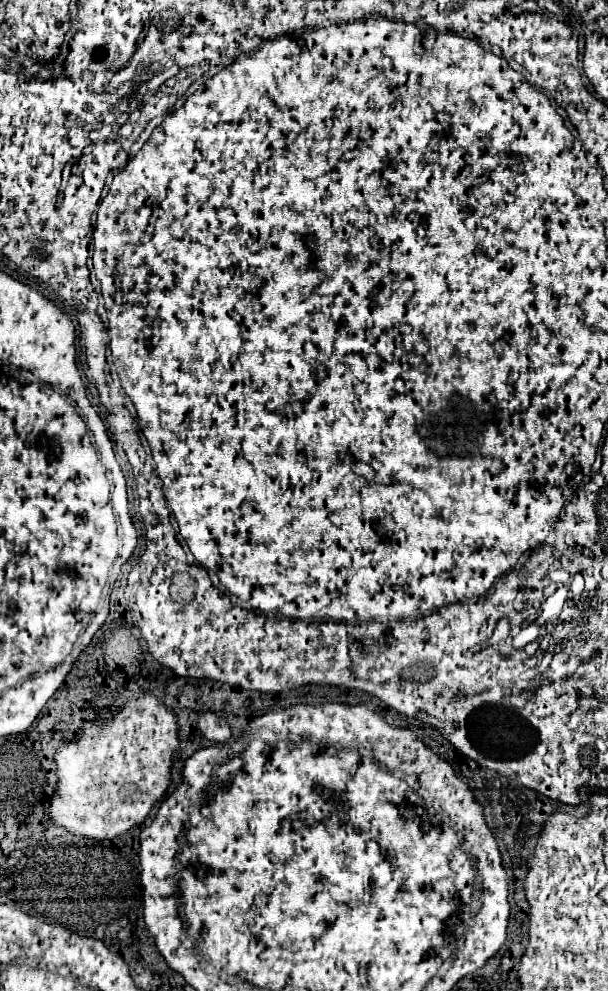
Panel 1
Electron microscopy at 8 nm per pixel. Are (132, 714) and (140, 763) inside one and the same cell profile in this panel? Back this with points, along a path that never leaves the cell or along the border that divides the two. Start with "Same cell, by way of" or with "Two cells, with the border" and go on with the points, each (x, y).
Same cell, by way of (148, 732), (149, 755)

